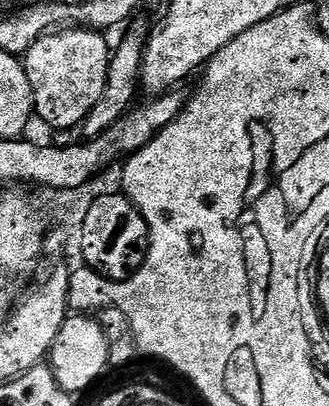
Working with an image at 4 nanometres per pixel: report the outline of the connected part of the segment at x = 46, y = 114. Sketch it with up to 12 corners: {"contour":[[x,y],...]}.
{"contour":[[56,29],[23,56],[35,114],[76,127],[104,95],[96,29]]}

